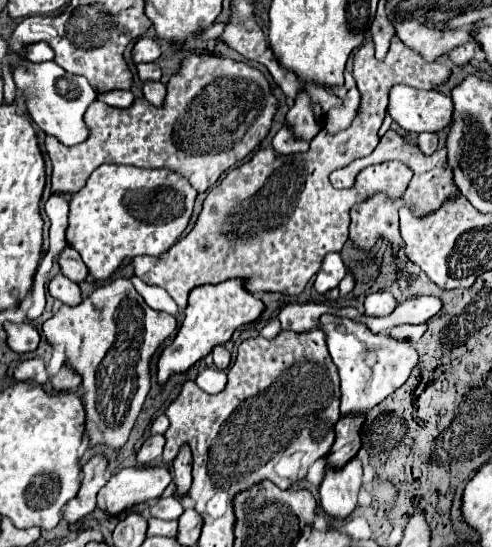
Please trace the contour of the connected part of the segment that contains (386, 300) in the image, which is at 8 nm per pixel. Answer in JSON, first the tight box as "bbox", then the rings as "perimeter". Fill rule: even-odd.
{"bbox":[364,290,396,316],"perimeter":[[[380,290],[380,292],[372,292],[366,296],[364,308],[368,316],[388,316],[396,308],[396,300],[388,290]]]}

